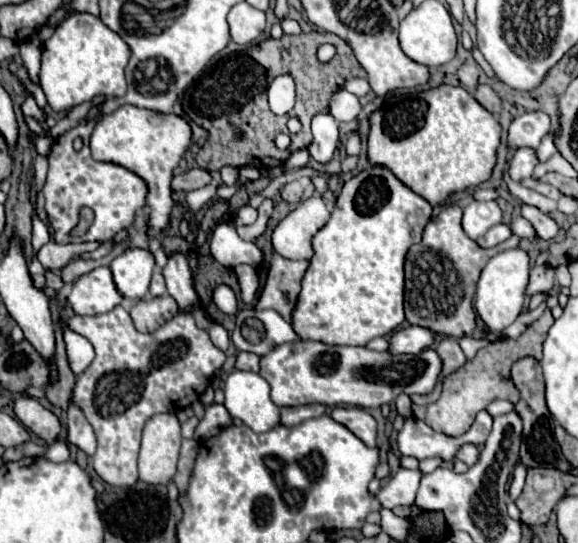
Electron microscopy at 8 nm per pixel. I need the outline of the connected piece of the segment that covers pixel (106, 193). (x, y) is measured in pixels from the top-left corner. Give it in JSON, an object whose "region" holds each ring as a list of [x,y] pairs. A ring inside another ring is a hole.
{"region":[[[99,107],[91,109],[87,119],[89,119],[87,125],[77,125],[69,133],[55,139],[51,153],[49,153],[49,171],[47,171],[43,195],[45,195],[45,211],[53,229],[53,241],[57,243],[75,241],[73,237],[69,237],[69,231],[77,225],[81,207],[91,207],[95,211],[95,219],[89,231],[83,237],[79,237],[79,241],[109,241],[119,231],[127,229],[133,223],[135,213],[143,209],[145,205],[147,185],[141,177],[137,177],[135,173],[119,165],[93,161],[91,151],[89,151],[89,135],[99,119]],[[75,137],[83,139],[81,151],[73,149]]]}

